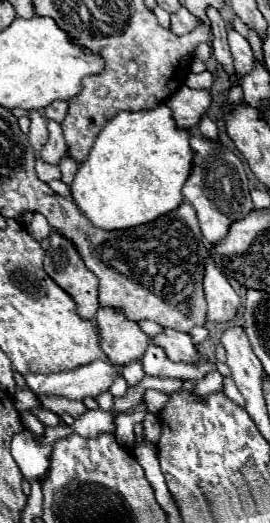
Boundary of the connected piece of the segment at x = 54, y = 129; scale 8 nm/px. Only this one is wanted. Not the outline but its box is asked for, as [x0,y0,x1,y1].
[40,121,66,165]

